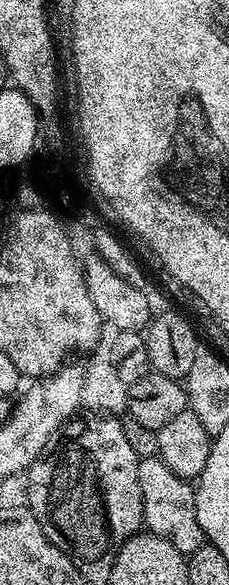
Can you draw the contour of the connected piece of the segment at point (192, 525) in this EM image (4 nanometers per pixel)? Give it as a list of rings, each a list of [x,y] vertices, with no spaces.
[[[142,458],[139,461],[139,492],[143,500],[144,529],[150,534],[175,544],[186,556],[206,545],[203,528],[199,528],[199,516],[195,512],[195,490],[186,479],[175,476],[161,458]]]

